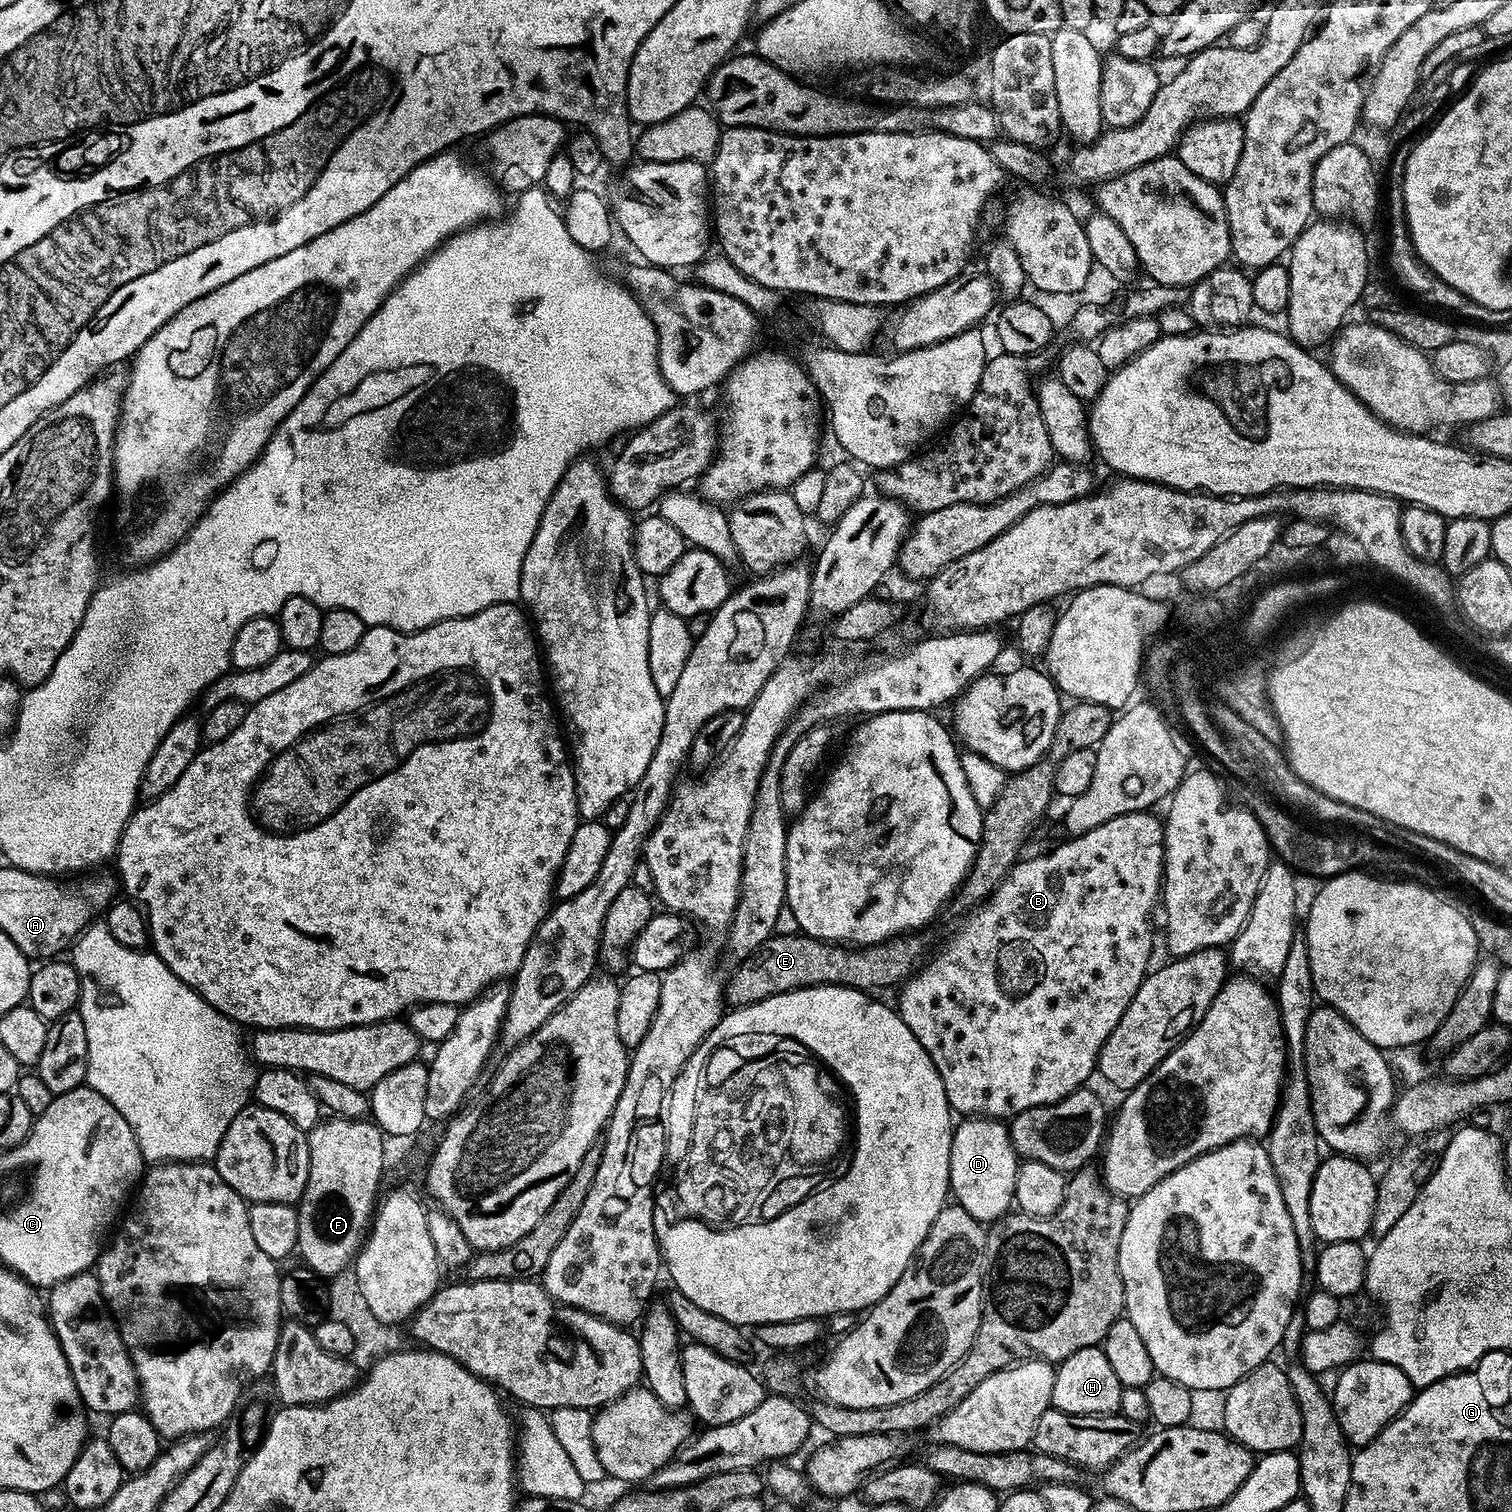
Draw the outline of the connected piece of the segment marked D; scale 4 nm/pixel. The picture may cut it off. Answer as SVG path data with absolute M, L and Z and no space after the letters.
M964 1118L955 1125L950 1146L948 1186L955 1203L964 1208L966 1214L981 1222L995 1222L1005 1215L1016 1199L1014 1182L1017 1167L1012 1134L1004 1120Z

